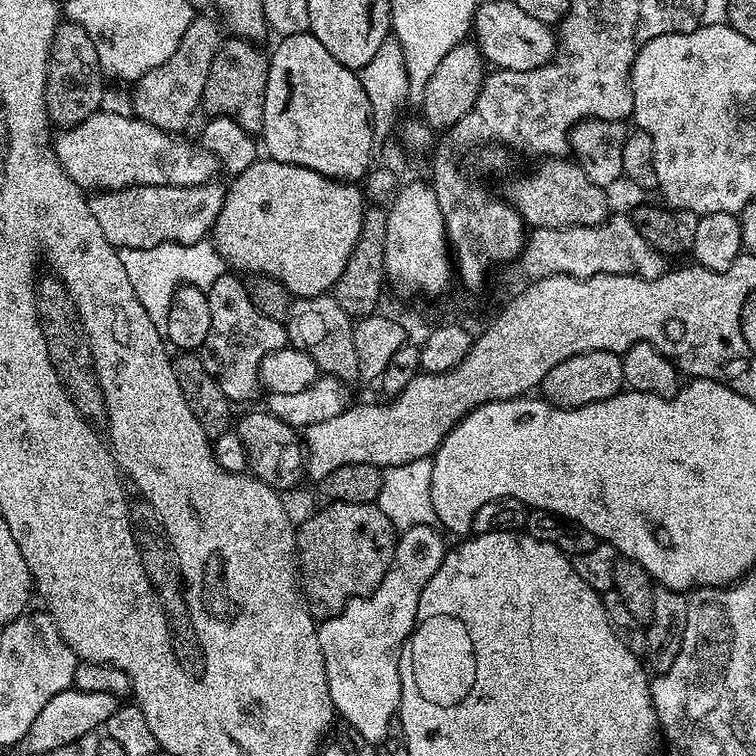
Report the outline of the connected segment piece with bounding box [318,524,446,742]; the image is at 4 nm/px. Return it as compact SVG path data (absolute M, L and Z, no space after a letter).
M430 524L403 529L396 541L396 553L390 570L384 575L377 588L368 596L359 596L357 600L350 601L337 616L329 616L319 625L322 658L326 662L326 678L330 686L332 704L336 708L339 719L354 726L370 741L383 740L400 711L400 652L404 649L409 634L417 625L416 615L422 590L426 582L434 578L438 566L442 566L444 561L446 543L444 544L443 538L445 539Z

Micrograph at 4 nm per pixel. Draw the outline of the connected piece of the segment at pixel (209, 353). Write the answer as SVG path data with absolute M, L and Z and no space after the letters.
M225 274L216 279L207 289L210 302L210 334L198 354L229 401L248 400L256 391L261 391L260 363L266 354L288 344L288 330L281 321L262 314L250 302L244 280L236 274Z

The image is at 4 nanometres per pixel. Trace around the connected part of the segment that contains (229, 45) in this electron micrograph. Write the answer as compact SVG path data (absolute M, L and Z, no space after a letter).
M225 39L214 54L202 101L203 111L212 116L230 116L242 130L253 134L259 133L264 126L264 91L269 62L269 57L256 48L259 47L247 40Z

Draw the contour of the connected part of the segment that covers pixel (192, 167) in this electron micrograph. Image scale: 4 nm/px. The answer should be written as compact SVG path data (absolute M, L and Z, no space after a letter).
M101 110L55 137L58 162L81 190L129 188L135 184L185 188L210 184L217 179L218 161L212 153L193 141L192 145L183 135L163 132L142 119L128 116Z

